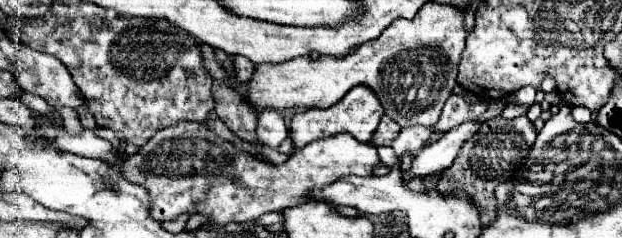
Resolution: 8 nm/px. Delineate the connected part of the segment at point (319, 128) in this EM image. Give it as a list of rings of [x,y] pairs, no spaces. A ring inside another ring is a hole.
[[[359,84],[355,88],[351,88],[343,100],[339,100],[335,106],[329,108],[309,108],[305,112],[299,112],[293,116],[291,120],[291,138],[295,148],[303,148],[315,140],[327,138],[327,136],[335,136],[341,132],[349,132],[353,134],[359,142],[369,142],[373,138],[373,132],[379,126],[379,120],[385,116],[385,110],[379,102],[379,98],[375,98],[375,92],[371,88],[367,88],[365,84]]]

